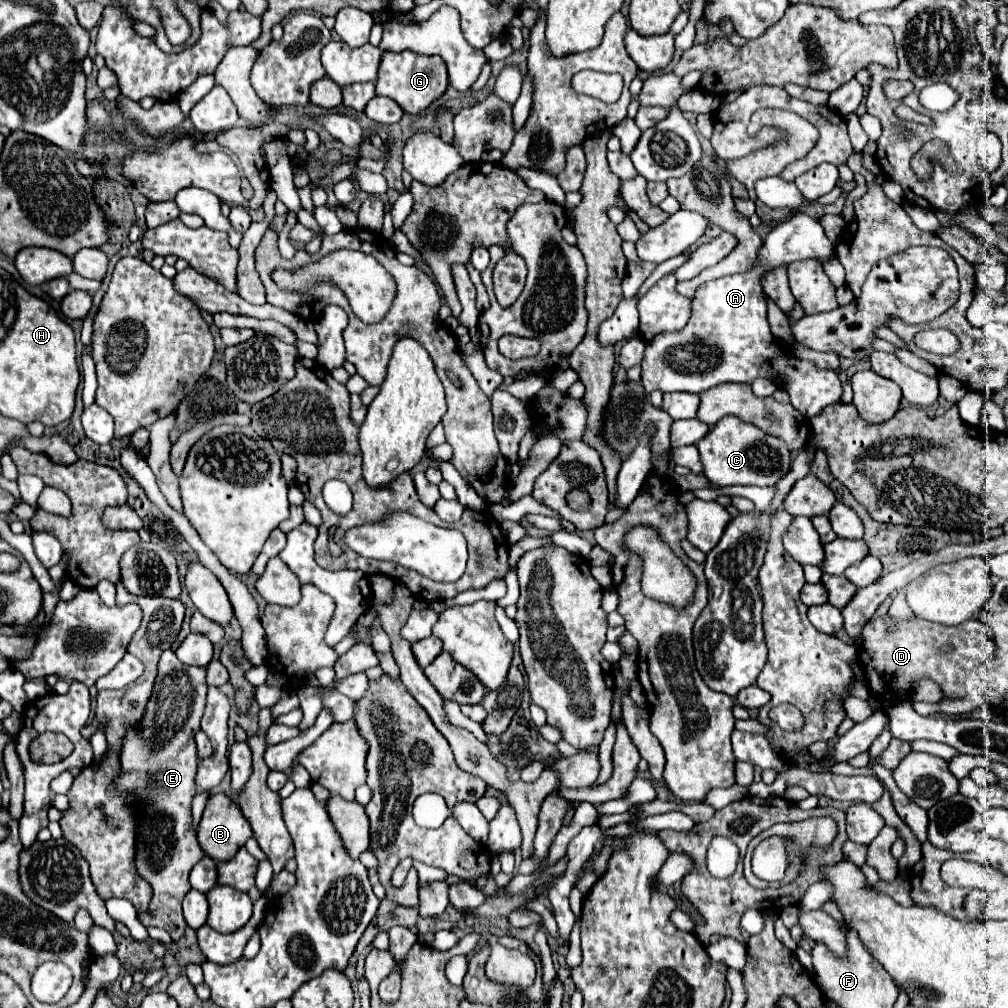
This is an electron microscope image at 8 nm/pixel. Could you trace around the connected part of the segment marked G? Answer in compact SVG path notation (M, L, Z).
M402 51L402 53L382 53L378 79L376 79L376 95L390 97L396 101L406 113L420 113L426 109L434 99L438 99L448 87L448 73L446 65L438 55L420 55L414 51Z

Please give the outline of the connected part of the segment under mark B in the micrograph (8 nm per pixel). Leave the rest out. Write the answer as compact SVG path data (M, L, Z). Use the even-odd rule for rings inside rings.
M222 793L210 795L198 829L198 841L204 853L214 861L230 861L250 837L252 827L240 807Z

